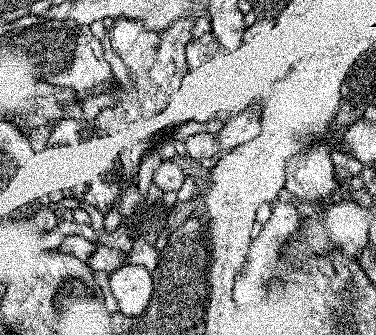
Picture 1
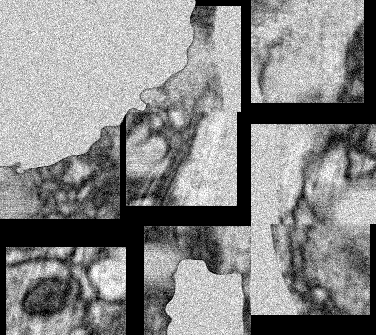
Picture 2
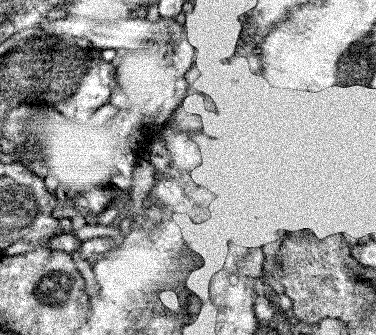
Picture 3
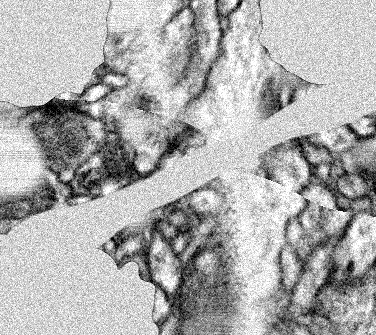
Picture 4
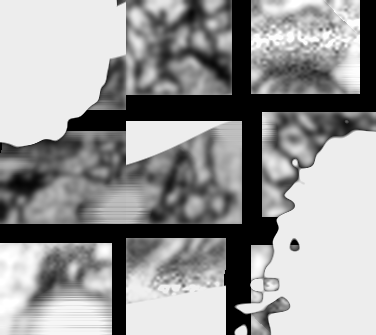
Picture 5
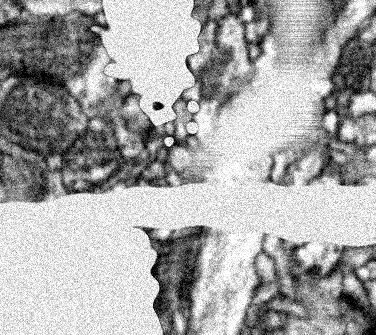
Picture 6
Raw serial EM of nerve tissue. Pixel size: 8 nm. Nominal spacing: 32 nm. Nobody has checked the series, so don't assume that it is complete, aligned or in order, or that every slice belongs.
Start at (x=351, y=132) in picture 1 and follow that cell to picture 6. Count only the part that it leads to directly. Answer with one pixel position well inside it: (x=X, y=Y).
(x=367, y=132)

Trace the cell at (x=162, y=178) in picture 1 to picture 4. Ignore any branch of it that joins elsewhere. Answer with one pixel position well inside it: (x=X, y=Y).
(x=204, y=200)

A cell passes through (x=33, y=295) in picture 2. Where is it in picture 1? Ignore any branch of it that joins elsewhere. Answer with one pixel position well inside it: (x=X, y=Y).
(x=57, y=308)

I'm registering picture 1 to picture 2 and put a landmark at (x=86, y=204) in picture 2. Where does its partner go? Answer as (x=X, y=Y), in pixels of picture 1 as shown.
(x=118, y=234)

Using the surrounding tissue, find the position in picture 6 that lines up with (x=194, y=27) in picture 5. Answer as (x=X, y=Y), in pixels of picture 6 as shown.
(x=347, y=273)

